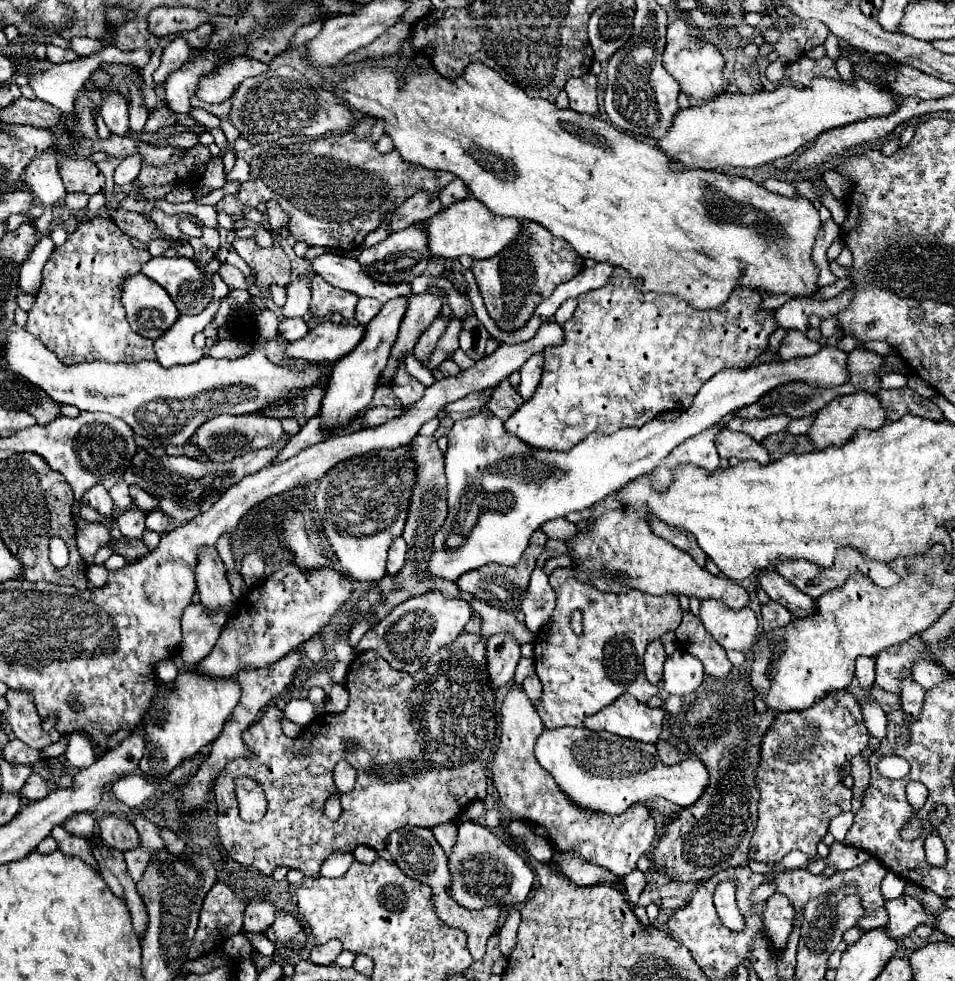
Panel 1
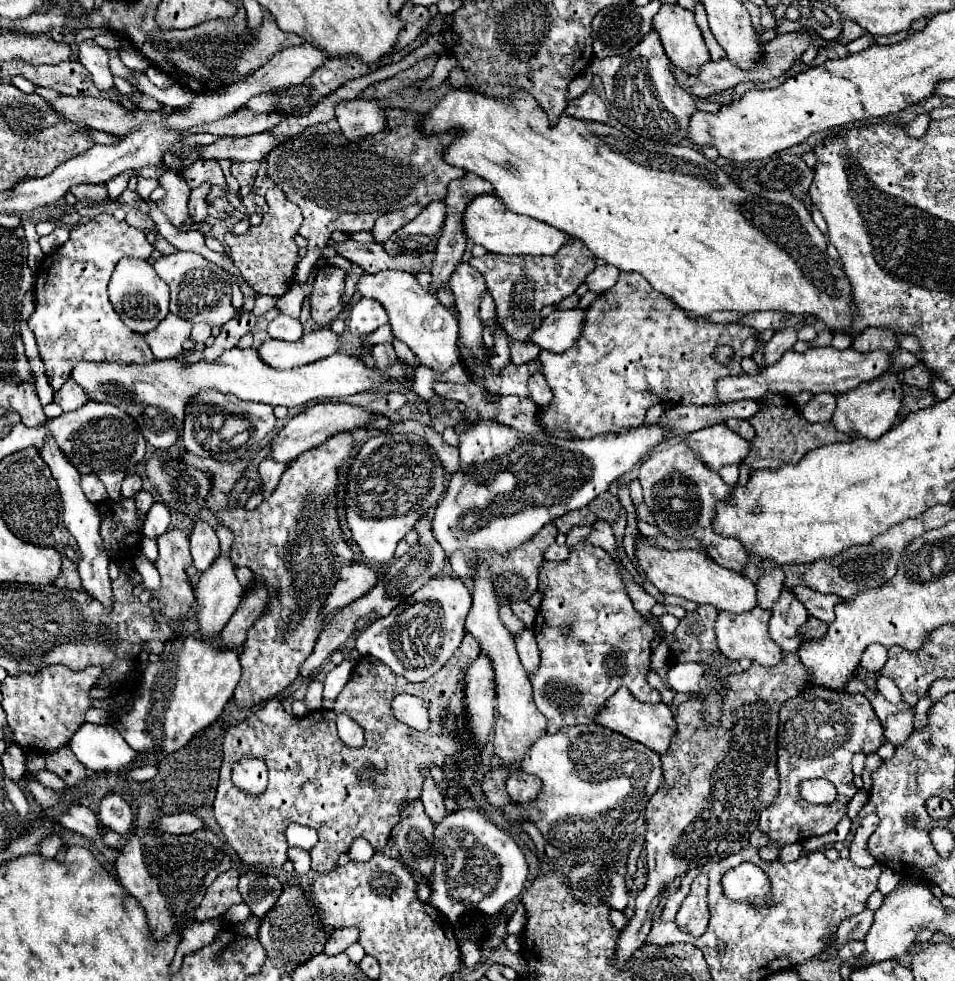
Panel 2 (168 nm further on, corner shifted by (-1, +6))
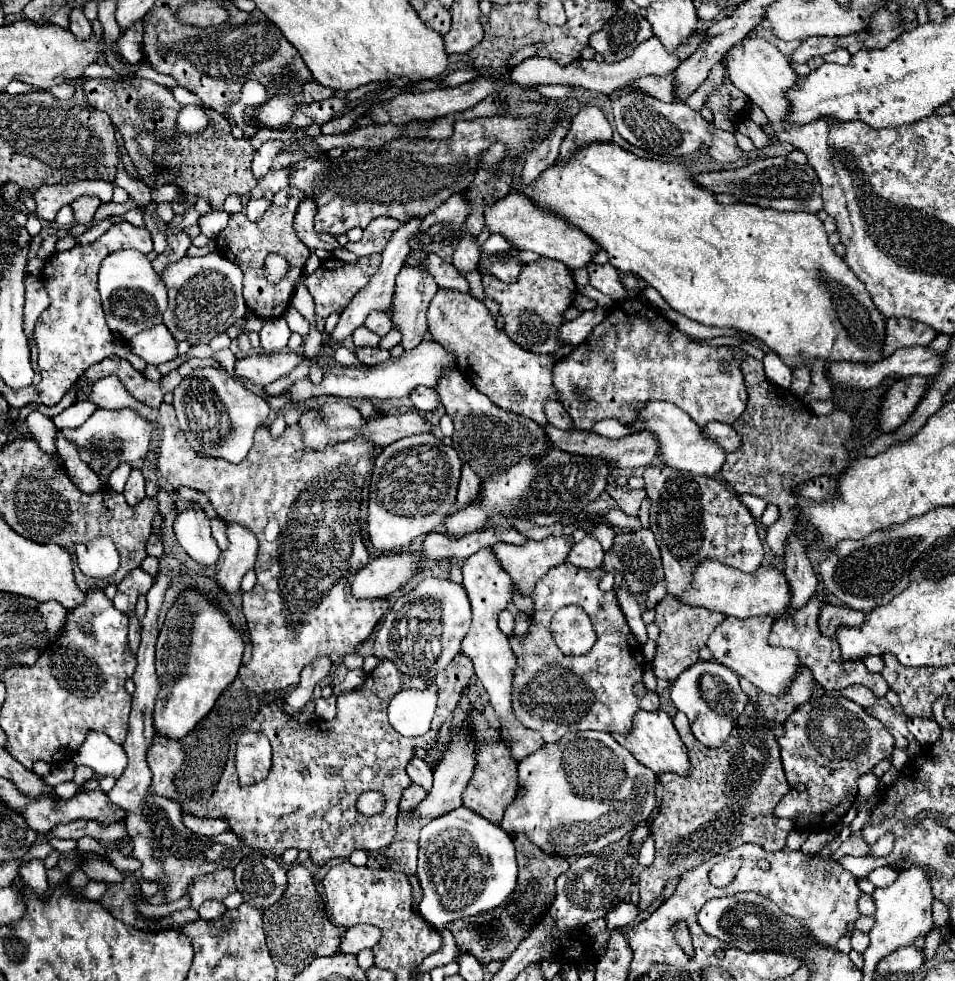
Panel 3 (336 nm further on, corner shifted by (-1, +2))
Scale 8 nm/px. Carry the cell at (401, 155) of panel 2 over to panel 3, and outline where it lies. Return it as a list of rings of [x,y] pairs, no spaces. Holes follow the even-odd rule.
[[[481,117],[457,121],[453,125],[453,135],[443,141],[433,141],[429,137],[397,137],[381,149],[353,149],[339,159],[327,155],[317,159],[307,157],[289,165],[289,185],[315,201],[315,231],[321,233],[343,235],[353,227],[365,229],[369,221],[381,215],[405,223],[415,217],[425,217],[453,193],[469,189],[477,171],[479,153],[491,143],[503,141],[509,157],[525,151],[525,145],[535,137],[535,123],[535,117]]]

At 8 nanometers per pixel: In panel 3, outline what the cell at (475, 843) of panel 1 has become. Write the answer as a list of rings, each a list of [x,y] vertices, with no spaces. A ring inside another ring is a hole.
[[[467,807],[449,811],[421,829],[417,877],[423,887],[423,901],[419,905],[419,913],[439,931],[457,919],[491,911],[503,905],[517,887],[517,861],[511,835],[507,835],[499,825],[485,821],[485,817],[473,813]]]

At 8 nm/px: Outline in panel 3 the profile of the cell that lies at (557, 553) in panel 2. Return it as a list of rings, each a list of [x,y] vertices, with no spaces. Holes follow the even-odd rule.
[[[587,535],[585,539],[581,539],[579,543],[575,543],[567,555],[567,563],[571,565],[581,565],[581,569],[595,569],[603,563],[603,547],[601,543],[593,537]]]

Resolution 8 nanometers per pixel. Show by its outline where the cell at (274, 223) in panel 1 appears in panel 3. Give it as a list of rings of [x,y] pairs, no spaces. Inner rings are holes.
[[[285,187],[279,193],[275,193],[275,197],[273,197],[271,205],[267,207],[267,211],[263,213],[261,221],[253,223],[245,215],[233,213],[229,217],[229,225],[215,239],[217,249],[241,267],[241,271],[245,275],[245,279],[243,279],[245,303],[261,319],[275,319],[275,317],[285,315],[289,301],[291,301],[291,295],[293,295],[293,289],[295,289],[295,283],[297,283],[299,275],[303,273],[307,257],[311,255],[311,251],[303,245],[303,241],[297,237],[297,233],[293,229],[295,213],[297,213],[301,199],[303,197],[301,197],[301,193],[297,193],[297,189]],[[269,253],[279,253],[289,263],[287,275],[277,285],[271,285],[267,281],[267,275],[265,275],[265,259]]]

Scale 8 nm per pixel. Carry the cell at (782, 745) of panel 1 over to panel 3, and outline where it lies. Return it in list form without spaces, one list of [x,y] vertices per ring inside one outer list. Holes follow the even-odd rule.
[[[829,695],[811,697],[807,703],[795,709],[795,713],[783,723],[783,729],[785,733],[783,737],[779,737],[779,747],[781,747],[785,777],[791,785],[791,791],[777,803],[773,815],[791,819],[795,823],[795,829],[805,831],[805,833],[827,831],[833,825],[837,825],[857,801],[857,779],[863,773],[869,773],[879,761],[891,759],[891,751],[895,743],[895,739],[891,737],[891,733],[881,721],[877,721],[861,705],[845,697],[829,697]],[[795,783],[803,783],[807,789],[803,793],[797,793],[793,789]]]

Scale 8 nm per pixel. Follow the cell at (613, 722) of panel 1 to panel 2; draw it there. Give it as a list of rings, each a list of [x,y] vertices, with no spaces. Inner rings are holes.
[[[623,687],[617,689],[617,693],[607,701],[607,705],[603,707],[603,711],[597,715],[597,723],[607,727],[607,729],[613,729],[633,741],[639,741],[643,743],[645,747],[649,747],[651,751],[663,755],[669,751],[669,745],[671,745],[671,737],[677,733],[677,725],[675,725],[675,719],[673,719],[673,713],[671,709],[665,705],[665,703],[641,703],[641,701],[635,701],[635,697],[625,691]]]

